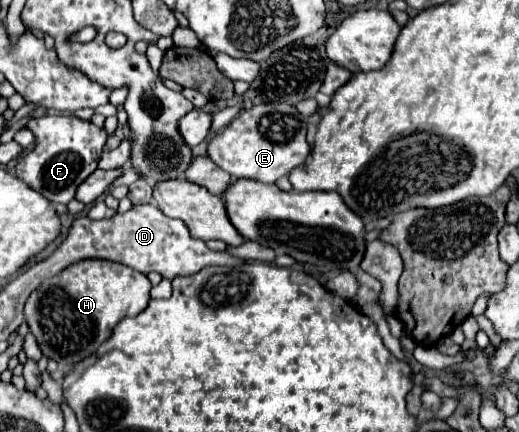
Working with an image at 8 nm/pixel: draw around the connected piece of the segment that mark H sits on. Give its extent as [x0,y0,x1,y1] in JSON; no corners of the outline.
[25,258,151,364]

